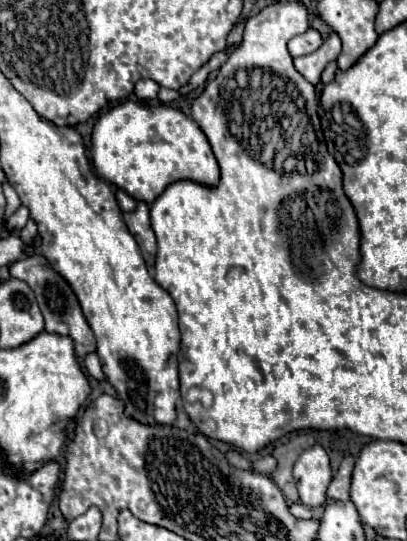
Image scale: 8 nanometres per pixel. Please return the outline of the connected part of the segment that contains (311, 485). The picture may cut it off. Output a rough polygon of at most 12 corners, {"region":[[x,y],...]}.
{"region":[[323,446],[295,462],[293,476],[303,504],[327,502],[333,474]]}

